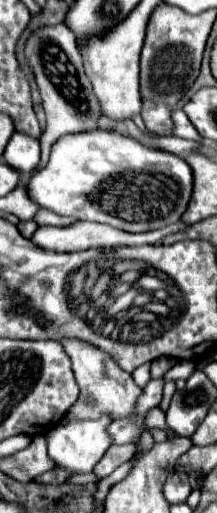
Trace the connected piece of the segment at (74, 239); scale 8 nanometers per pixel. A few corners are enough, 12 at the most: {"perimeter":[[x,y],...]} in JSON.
{"perimeter":[[182,221],[157,232],[127,234],[107,224],[41,226],[31,242],[51,252],[155,244],[184,231]]}

